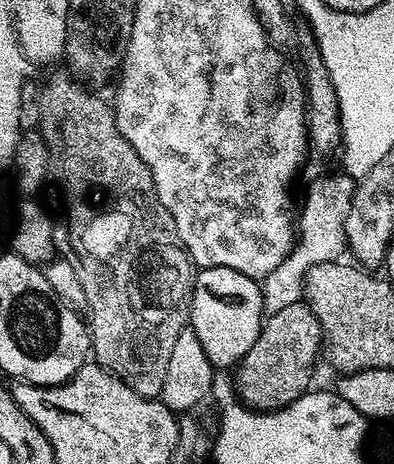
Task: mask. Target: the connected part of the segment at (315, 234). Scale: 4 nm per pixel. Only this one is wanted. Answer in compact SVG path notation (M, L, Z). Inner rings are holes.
M342 172L323 174L320 178L312 180L311 187L307 190L307 199L303 202L303 214L301 210L297 218L295 245L287 253L287 259L277 264L277 268L273 268L273 272L262 279L264 307L272 311L279 310L284 303L292 301L297 292L302 291L309 268L313 268L319 262L334 262L340 257L339 253L344 253L345 216L349 216L356 185L356 179Z

